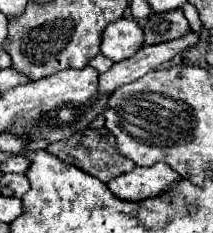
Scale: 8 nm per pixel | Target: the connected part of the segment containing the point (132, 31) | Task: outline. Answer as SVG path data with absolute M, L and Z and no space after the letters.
M120 18L108 24L108 28L104 28L100 52L112 62L120 62L134 56L140 50L142 42L144 34L142 28L136 24L136 20Z

